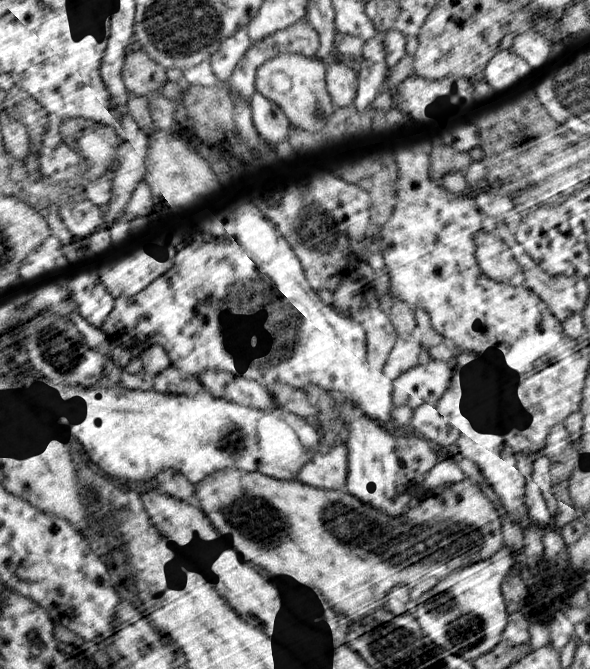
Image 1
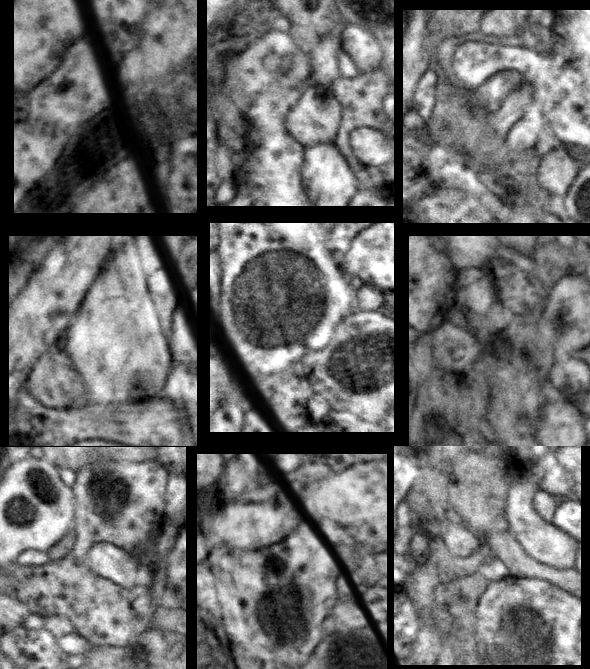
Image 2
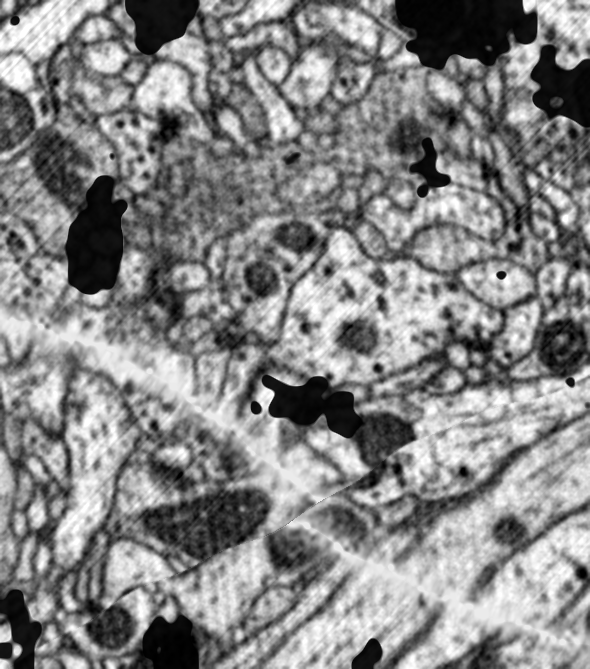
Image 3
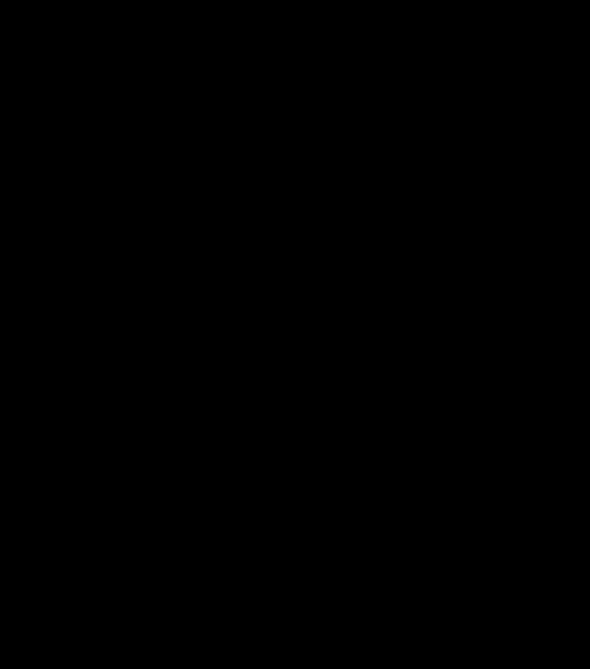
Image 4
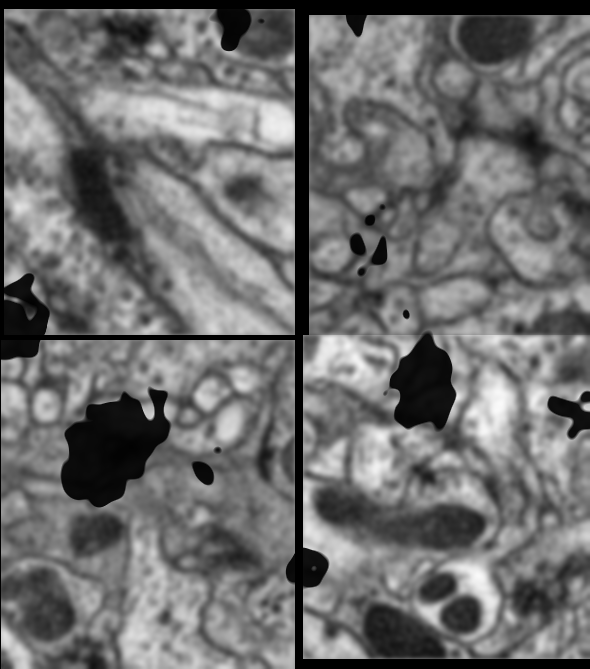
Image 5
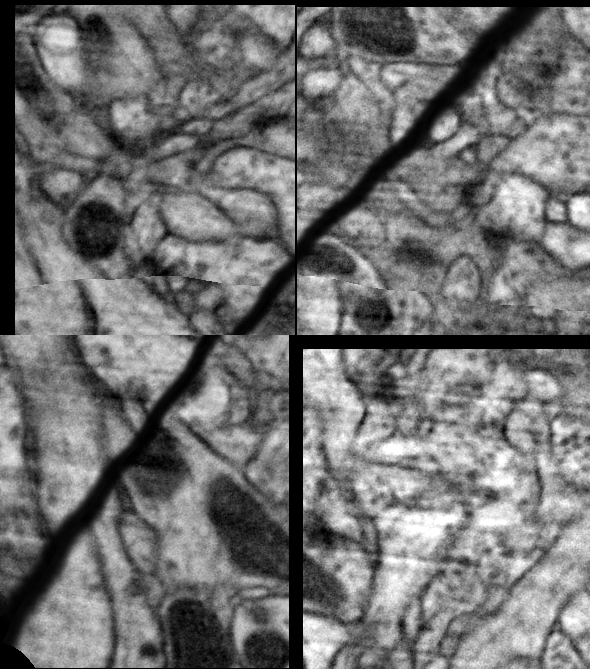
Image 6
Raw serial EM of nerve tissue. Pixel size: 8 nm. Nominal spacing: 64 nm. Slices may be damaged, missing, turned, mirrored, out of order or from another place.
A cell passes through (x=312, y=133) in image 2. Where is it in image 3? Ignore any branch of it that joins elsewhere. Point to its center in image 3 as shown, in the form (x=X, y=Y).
(x=520, y=323)

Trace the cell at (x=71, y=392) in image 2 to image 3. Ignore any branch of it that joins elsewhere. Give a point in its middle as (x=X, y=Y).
(x=272, y=603)

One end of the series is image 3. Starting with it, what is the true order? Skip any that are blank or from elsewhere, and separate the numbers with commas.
3, 6, 1, 5, 2

